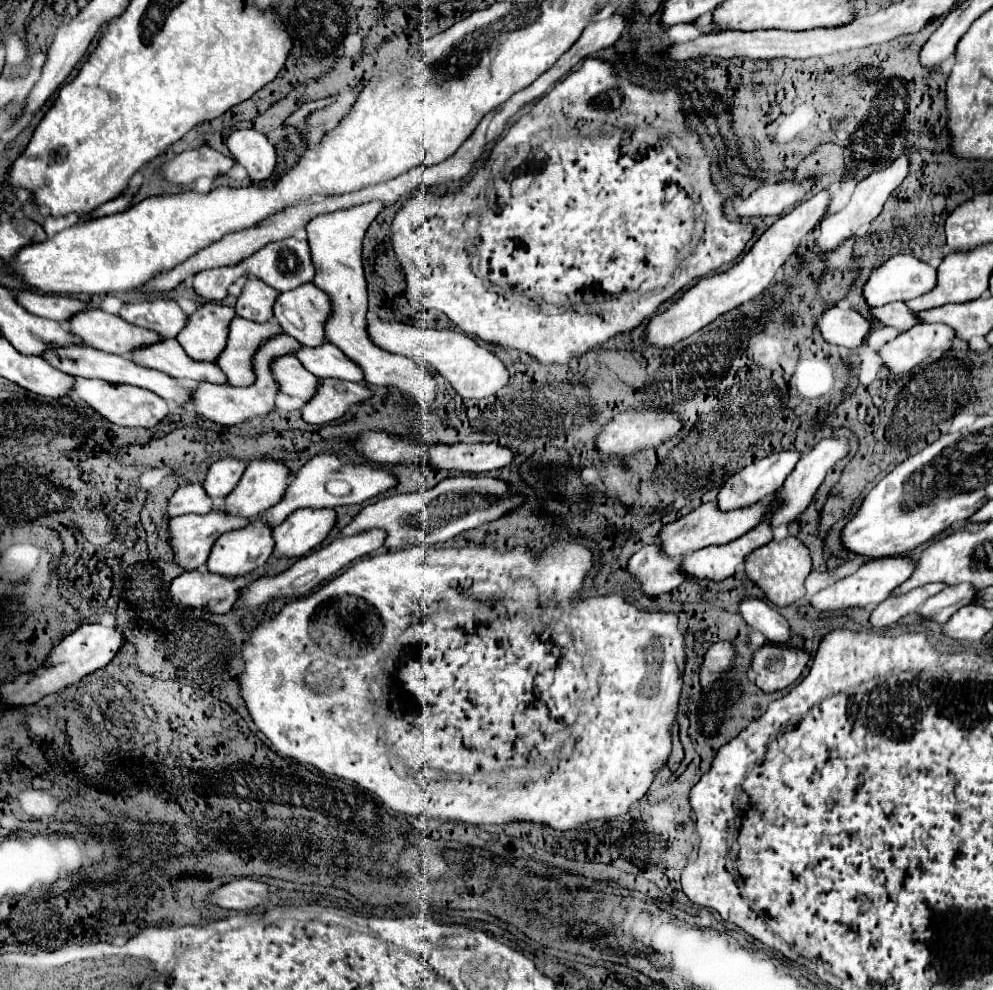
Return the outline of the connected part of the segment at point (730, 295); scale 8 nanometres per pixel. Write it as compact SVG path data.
M822 190L818 194L814 194L812 198L804 200L802 204L798 204L790 214L782 216L778 222L774 222L758 240L756 244L748 250L748 254L734 264L728 272L724 274L712 274L712 276L704 276L702 280L698 280L698 284L694 284L676 304L672 304L666 312L656 314L646 330L646 340L650 346L658 346L658 348L668 348L674 346L676 342L688 338L690 334L698 332L700 328L704 328L706 324L710 324L712 320L716 320L720 314L760 296L770 282L774 280L778 268L788 260L790 254L794 254L794 250L798 248L798 242L816 226L820 224L820 220L824 218L824 214L828 212L828 192Z

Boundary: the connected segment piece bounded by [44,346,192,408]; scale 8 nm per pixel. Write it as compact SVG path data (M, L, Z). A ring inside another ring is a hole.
M90 346L56 348L56 350L48 352L44 358L46 358L52 366L56 366L58 370L62 370L62 372L66 372L66 374L82 376L82 378L100 378L100 380L114 382L114 384L132 384L132 386L138 386L138 388L146 388L146 390L152 390L154 394L158 394L158 396L164 398L164 400L176 402L176 404L182 406L182 408L184 408L184 406L190 402L190 398L192 398L192 390L180 386L172 376L168 376L168 374L164 374L164 372L158 372L158 370L154 370L154 368L140 366L140 364L132 362L130 358L126 358L126 356L100 352L100 350L90 348Z

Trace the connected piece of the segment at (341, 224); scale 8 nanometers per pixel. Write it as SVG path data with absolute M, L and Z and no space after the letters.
M378 200L368 204L358 204L324 216L314 216L306 228L310 250L312 250L312 262L316 266L314 284L320 290L324 290L332 300L332 316L326 324L326 338L364 370L368 384L392 388L404 400L420 406L422 410L428 410L434 404L436 390L438 390L438 382L434 374L426 366L416 364L414 360L388 354L382 348L376 348L376 344L368 340L368 332L366 332L368 300L366 300L366 280L362 270L362 238L368 226L372 224L372 220L382 212L382 208L384 204L380 204Z

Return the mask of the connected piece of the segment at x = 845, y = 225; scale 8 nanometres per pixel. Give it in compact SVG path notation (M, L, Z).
M904 148L904 152L902 152L902 156L900 158L896 158L894 162L890 162L886 168L882 168L882 170L878 170L878 172L872 172L868 178L864 178L858 186L856 186L856 190L854 190L854 194L852 194L852 198L850 198L850 202L840 210L840 212L836 212L836 214L832 214L832 216L828 216L828 218L824 218L822 220L822 228L820 228L820 240L816 242L816 250L820 250L820 252L828 252L828 250L832 250L832 248L836 248L842 240L846 240L846 238L850 238L850 236L854 236L854 234L864 234L868 228L870 228L870 224L878 218L878 214L882 212L882 206L884 206L884 202L888 200L888 196L896 190L896 188L900 188L900 184L904 182L904 178L908 176L908 166L910 166L910 160L908 160L908 152L910 152L910 148Z

